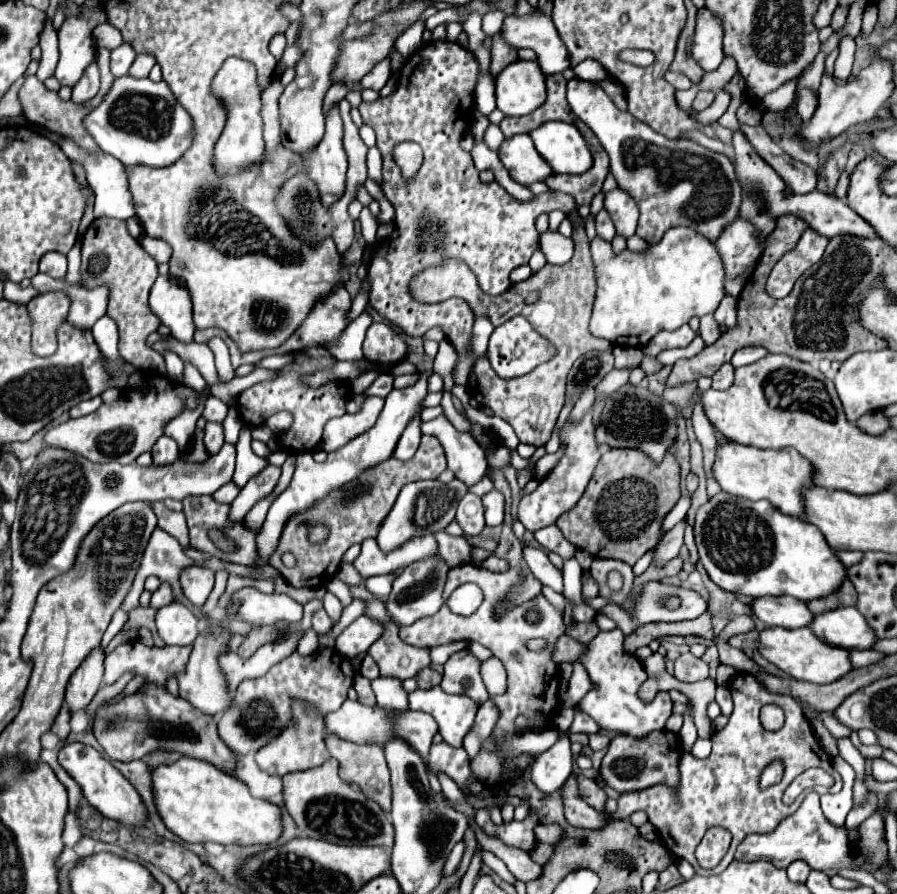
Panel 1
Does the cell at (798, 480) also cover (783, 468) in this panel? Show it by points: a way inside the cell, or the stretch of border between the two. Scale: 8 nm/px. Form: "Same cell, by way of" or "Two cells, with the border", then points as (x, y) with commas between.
Same cell, by way of (787, 479)

